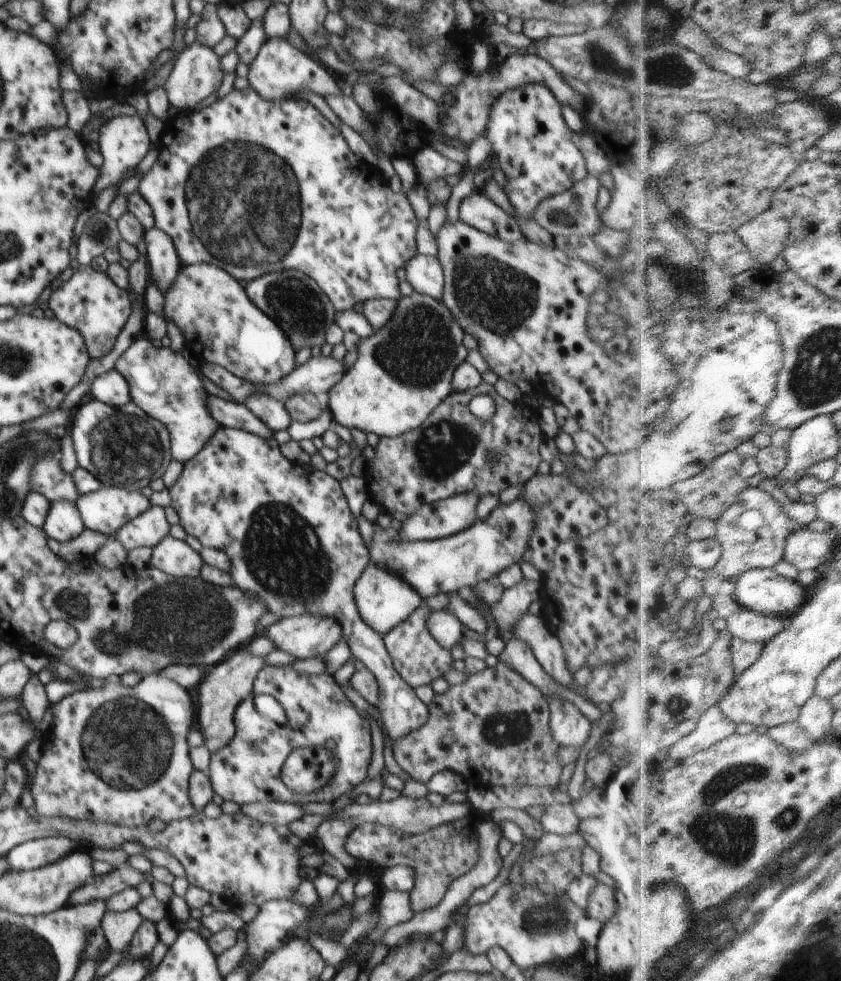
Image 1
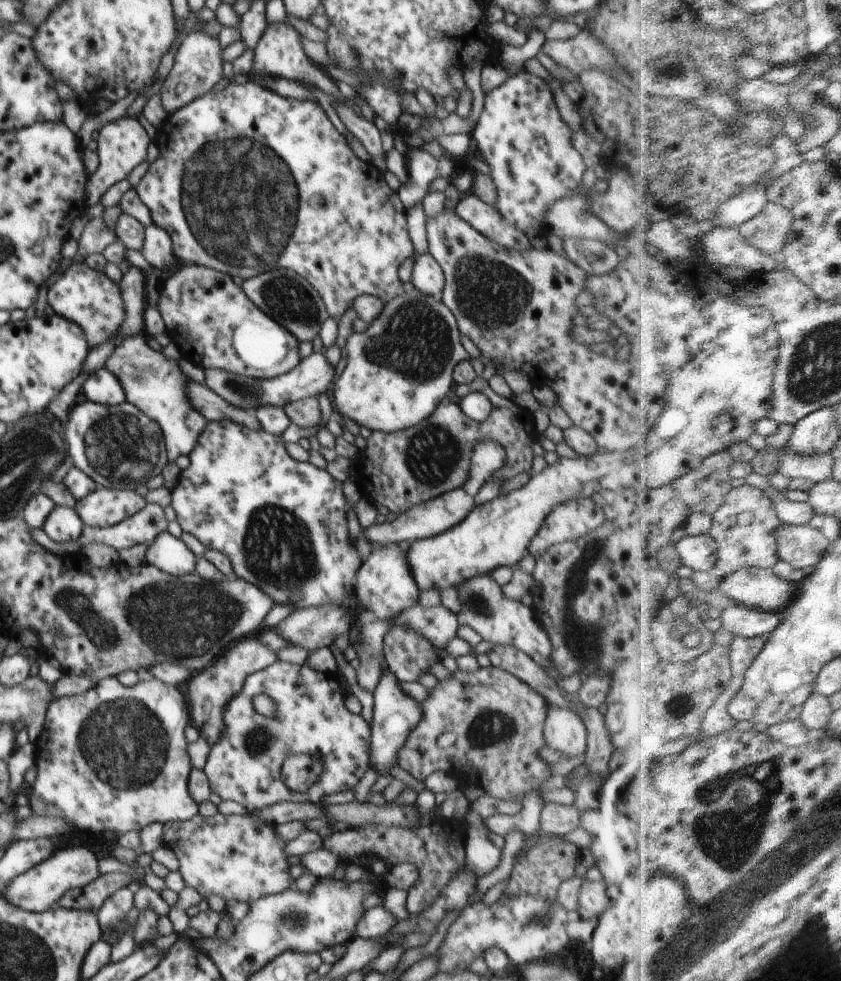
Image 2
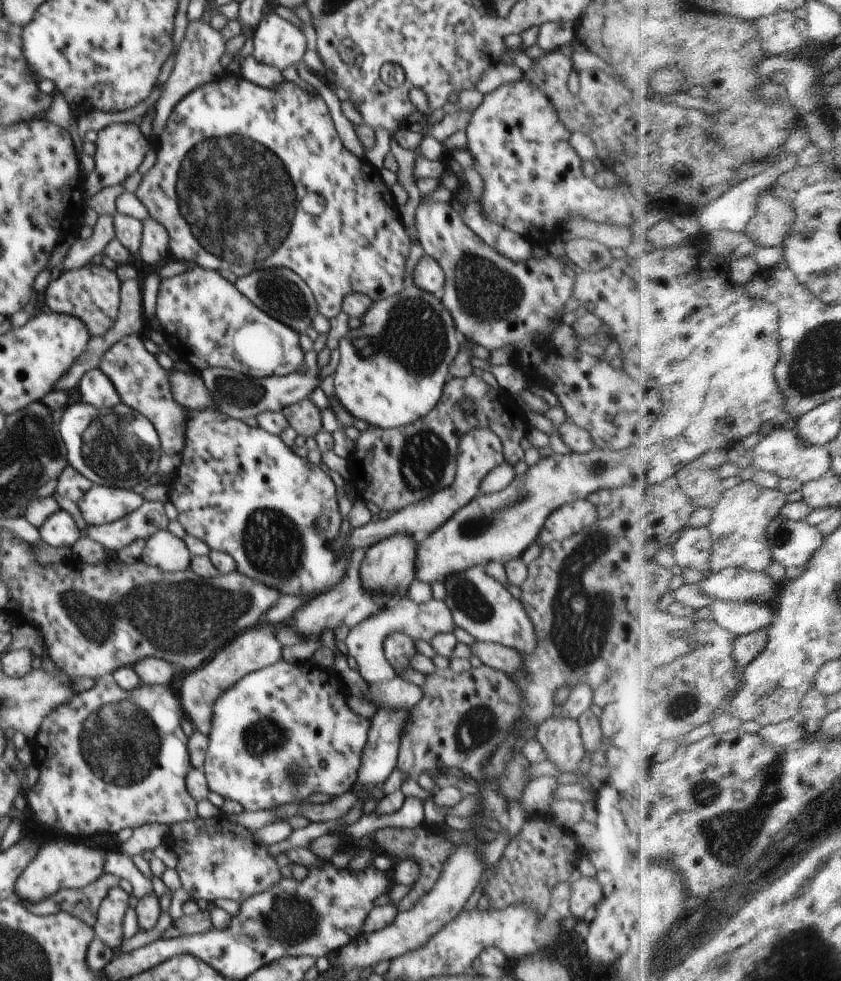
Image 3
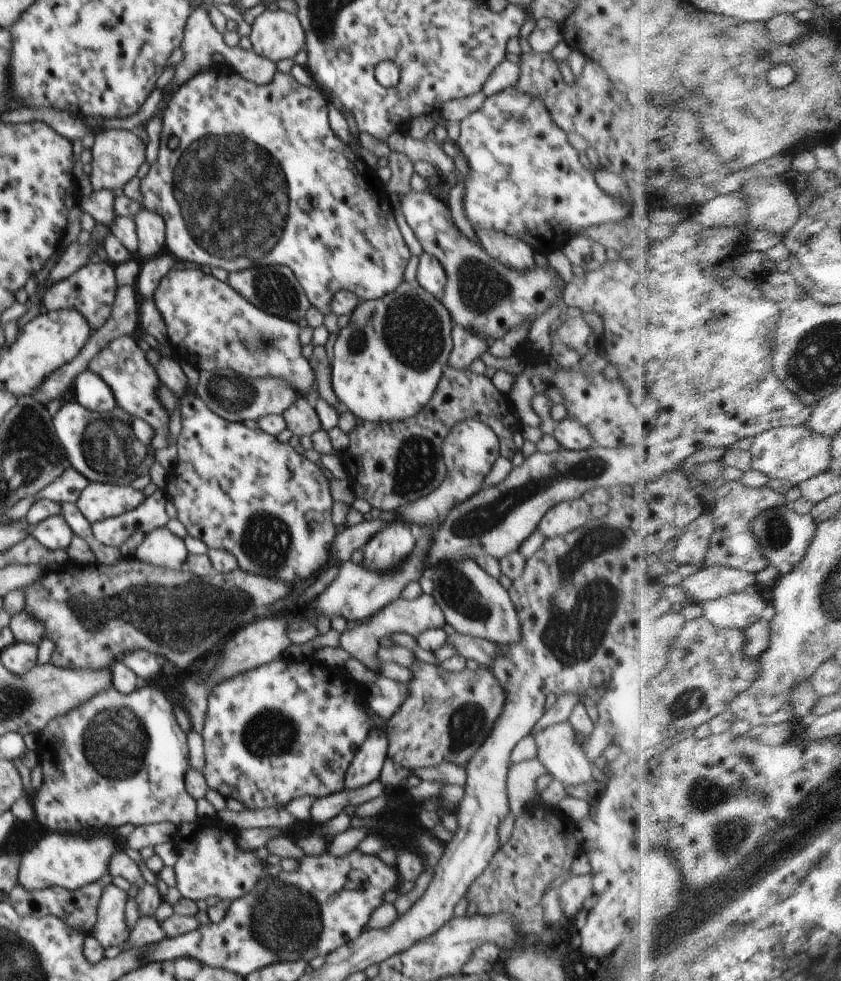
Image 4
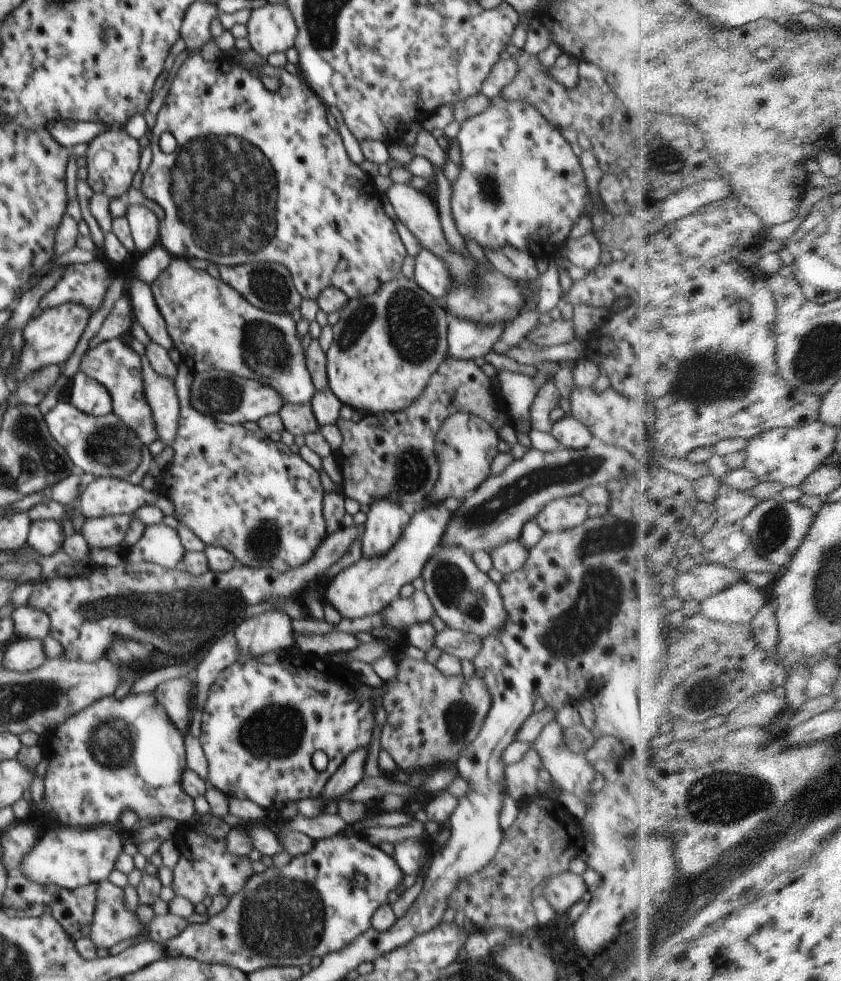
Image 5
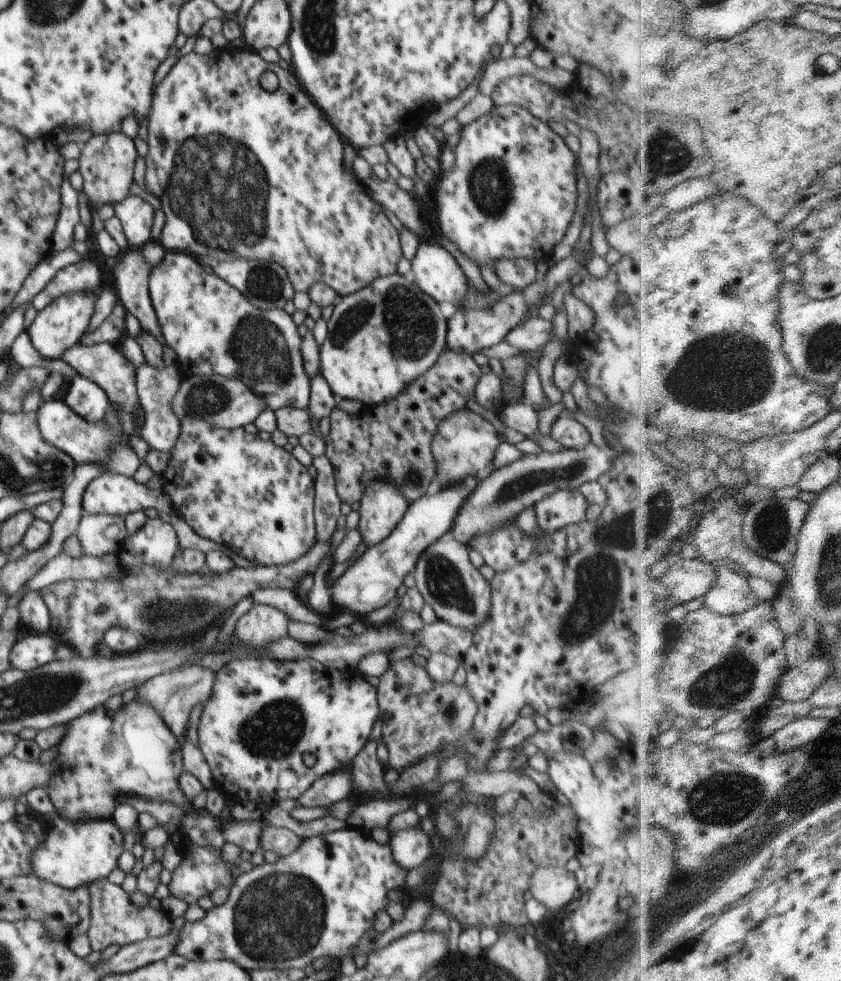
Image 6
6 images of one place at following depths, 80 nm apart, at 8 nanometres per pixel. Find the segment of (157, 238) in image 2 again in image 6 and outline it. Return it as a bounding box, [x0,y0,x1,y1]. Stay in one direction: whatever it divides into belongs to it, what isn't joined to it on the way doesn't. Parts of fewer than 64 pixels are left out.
[114,193,155,250]

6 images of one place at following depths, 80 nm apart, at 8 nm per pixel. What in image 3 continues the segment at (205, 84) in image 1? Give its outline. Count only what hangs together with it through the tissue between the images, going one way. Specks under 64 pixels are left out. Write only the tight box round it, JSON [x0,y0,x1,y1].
[152,18,226,146]

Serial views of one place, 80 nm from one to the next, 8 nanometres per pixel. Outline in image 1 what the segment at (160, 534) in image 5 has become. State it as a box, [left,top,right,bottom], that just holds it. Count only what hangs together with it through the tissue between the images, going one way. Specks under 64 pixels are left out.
[150,535,203,578]

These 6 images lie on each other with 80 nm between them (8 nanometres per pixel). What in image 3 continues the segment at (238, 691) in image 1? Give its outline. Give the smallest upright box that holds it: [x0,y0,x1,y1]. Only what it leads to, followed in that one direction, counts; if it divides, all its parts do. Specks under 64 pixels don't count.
[178,622,282,737]

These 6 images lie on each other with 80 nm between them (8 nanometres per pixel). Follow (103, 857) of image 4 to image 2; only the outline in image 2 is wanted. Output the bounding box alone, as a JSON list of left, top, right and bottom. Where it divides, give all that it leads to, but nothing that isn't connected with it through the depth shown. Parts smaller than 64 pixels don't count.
[4,846,100,912]

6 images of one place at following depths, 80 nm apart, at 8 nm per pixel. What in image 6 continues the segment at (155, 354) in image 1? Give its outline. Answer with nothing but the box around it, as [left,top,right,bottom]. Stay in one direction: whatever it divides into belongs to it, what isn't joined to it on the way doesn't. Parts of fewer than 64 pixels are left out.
[60,342,140,437]

